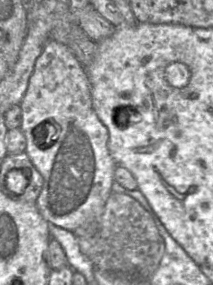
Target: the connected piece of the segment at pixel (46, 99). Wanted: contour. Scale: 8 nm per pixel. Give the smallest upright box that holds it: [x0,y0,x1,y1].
[20,40,117,232]

